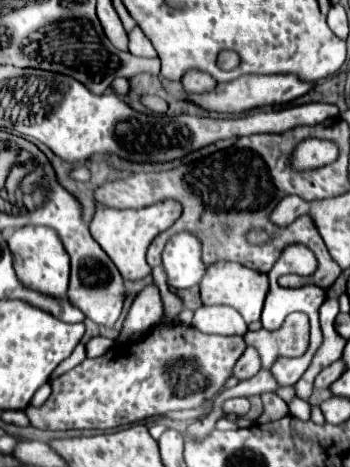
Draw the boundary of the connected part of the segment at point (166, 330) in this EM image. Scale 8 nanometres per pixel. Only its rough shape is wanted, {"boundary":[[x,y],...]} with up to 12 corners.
{"boundary":[[162,321],[50,379],[36,429],[210,403],[246,349]]}

